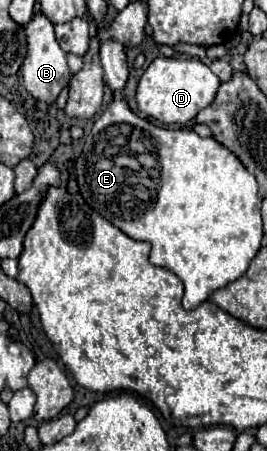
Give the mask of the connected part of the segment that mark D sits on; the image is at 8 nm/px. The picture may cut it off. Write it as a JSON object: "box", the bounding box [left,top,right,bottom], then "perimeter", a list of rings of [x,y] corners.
{"box":[135,57,221,125],"perimeter":[[[157,57],[147,67],[147,71],[141,75],[135,99],[137,99],[139,111],[145,113],[147,117],[151,117],[163,125],[169,125],[169,123],[185,125],[205,105],[211,105],[219,85],[221,85],[219,77],[205,63],[201,63],[195,57],[177,57],[177,59]]]}

